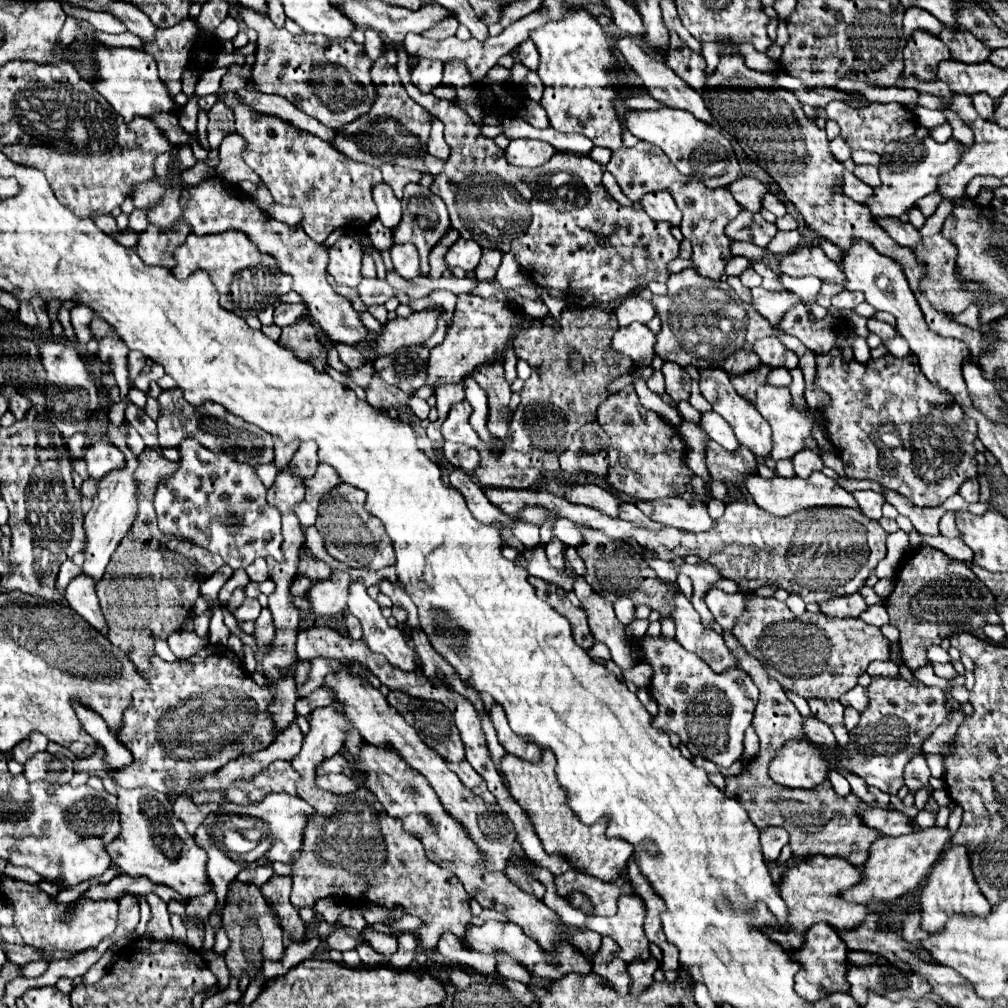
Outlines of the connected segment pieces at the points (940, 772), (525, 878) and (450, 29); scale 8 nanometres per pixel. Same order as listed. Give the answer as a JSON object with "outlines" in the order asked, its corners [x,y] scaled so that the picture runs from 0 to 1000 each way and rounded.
{"outlines":[[[[919,748],[919,756],[927,772],[937,770],[937,750],[935,748]]],[[[506,853],[506,859],[502,861],[502,867],[504,867],[504,871],[508,871],[518,883],[522,883],[522,885],[526,885],[526,887],[532,887],[536,893],[540,891],[540,885],[542,885],[540,877],[534,875],[534,873],[530,873],[530,871],[528,871],[526,867],[522,867],[518,861],[510,859],[508,853]]],[[[444,18],[444,20],[435,22],[431,28],[423,30],[421,36],[425,36],[425,38],[444,38],[444,36],[452,34],[452,28],[454,28],[454,20],[452,18]]]]}

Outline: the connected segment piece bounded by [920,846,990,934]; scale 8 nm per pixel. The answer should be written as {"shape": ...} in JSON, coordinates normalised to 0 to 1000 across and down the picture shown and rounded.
{"shape":[[[942,839],[940,843],[937,843],[935,851],[927,857],[925,865],[919,871],[919,877],[915,879],[913,897],[915,897],[915,921],[923,927],[933,925],[933,919],[940,915],[940,909],[956,907],[960,903],[970,909],[978,909],[982,905],[982,895],[972,885],[966,873],[958,839]]]}

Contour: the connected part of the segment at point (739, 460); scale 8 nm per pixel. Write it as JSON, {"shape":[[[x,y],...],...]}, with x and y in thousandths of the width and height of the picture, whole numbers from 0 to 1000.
{"shape":[[[702,438],[700,462],[704,466],[706,476],[726,478],[724,482],[738,480],[738,472],[742,472],[750,464],[750,454],[744,446],[714,446],[710,438]]]}

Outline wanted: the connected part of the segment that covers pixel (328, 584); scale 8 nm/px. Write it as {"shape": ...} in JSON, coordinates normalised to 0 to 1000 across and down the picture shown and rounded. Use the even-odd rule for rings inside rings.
{"shape":[[[329,565],[323,575],[317,575],[308,581],[304,593],[312,609],[317,611],[331,611],[343,605],[345,593],[345,579],[349,577],[347,567],[343,565]]]}

